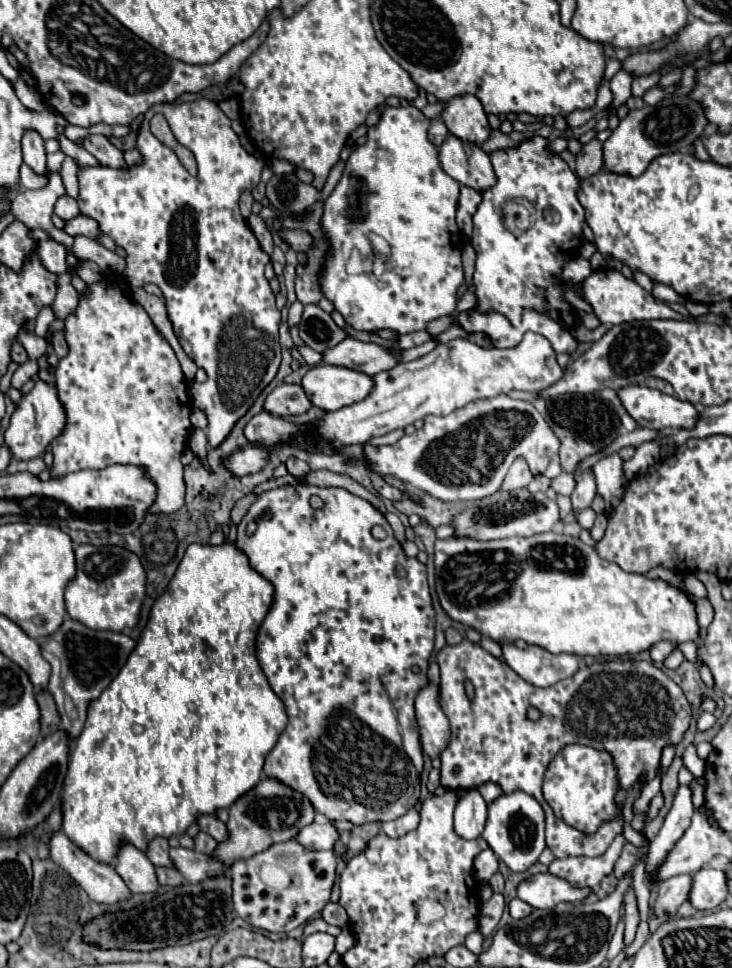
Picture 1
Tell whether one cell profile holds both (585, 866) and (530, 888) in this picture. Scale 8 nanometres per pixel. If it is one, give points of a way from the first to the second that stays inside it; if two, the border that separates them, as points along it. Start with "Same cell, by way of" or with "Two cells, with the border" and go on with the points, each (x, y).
Two cells, with the border (546, 870), (551, 875), (564, 879), (575, 887), (591, 888), (593, 893)

